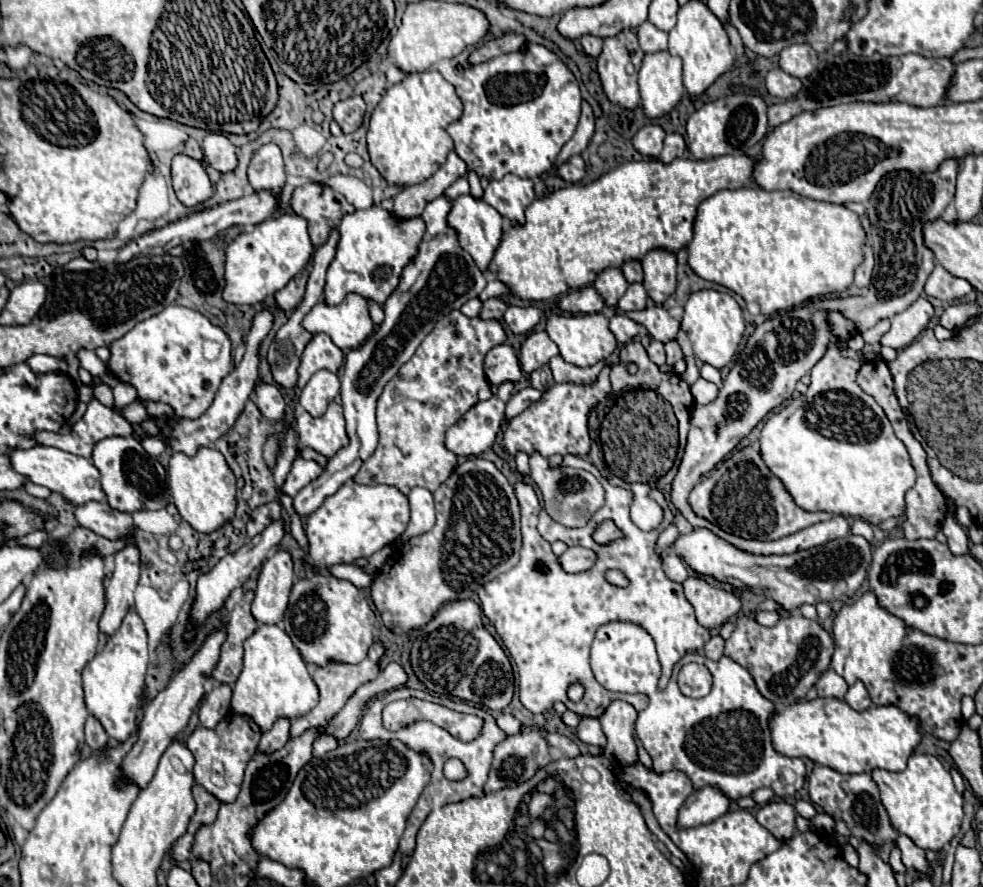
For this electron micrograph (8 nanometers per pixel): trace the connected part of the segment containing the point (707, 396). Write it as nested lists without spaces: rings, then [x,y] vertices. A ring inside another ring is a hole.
[[[698,378],[698,380],[692,384],[690,390],[692,390],[694,400],[700,402],[700,404],[708,404],[708,402],[712,402],[712,400],[718,396],[716,384],[712,384],[712,382],[704,380],[704,378]]]

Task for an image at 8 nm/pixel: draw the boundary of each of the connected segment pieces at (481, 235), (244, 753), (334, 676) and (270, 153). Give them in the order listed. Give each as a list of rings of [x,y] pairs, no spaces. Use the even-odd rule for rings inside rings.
[[[462,194],[452,202],[452,210],[448,212],[448,226],[456,230],[460,246],[472,254],[476,266],[482,272],[486,272],[488,264],[494,256],[494,250],[498,248],[500,238],[502,238],[502,216],[500,216],[500,212],[494,206],[486,204],[482,198],[474,198],[472,194]]]
[[[228,712],[218,722],[218,728],[210,730],[210,728],[198,726],[190,734],[190,738],[186,740],[186,746],[190,748],[190,752],[196,758],[196,764],[194,764],[194,778],[196,778],[196,782],[202,784],[218,800],[222,800],[222,802],[234,802],[236,796],[238,796],[238,792],[240,792],[240,786],[242,786],[246,764],[252,758],[252,754],[258,750],[260,736],[262,736],[262,730],[258,728],[258,724],[252,718],[248,718],[244,714],[232,714],[232,712]],[[214,760],[220,760],[224,764],[224,778],[226,778],[226,786],[224,788],[218,788],[210,780],[210,768],[212,768]]]
[[[376,640],[376,642],[370,646],[368,656],[366,656],[360,664],[356,664],[356,666],[354,666],[354,664],[342,664],[342,662],[330,662],[330,664],[326,664],[326,666],[312,666],[312,668],[310,668],[310,674],[312,674],[314,682],[316,682],[318,688],[320,688],[320,702],[318,702],[308,714],[304,714],[304,716],[292,720],[290,736],[300,736],[300,734],[302,734],[304,730],[308,730],[308,728],[320,728],[322,734],[320,734],[318,740],[314,742],[314,756],[324,756],[326,752],[334,750],[334,748],[338,746],[338,742],[336,742],[334,736],[328,736],[328,734],[324,732],[326,724],[328,724],[330,718],[346,704],[346,700],[356,692],[356,688],[358,688],[360,684],[364,684],[364,682],[368,682],[368,680],[374,680],[374,678],[378,676],[382,656],[384,656],[384,644],[382,644],[380,640]]]
[[[264,144],[260,150],[256,150],[248,166],[248,180],[254,190],[270,190],[280,194],[286,172],[282,152],[276,144]]]

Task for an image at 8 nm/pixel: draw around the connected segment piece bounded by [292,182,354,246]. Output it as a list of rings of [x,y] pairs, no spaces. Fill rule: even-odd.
[[[306,182],[292,194],[292,208],[298,216],[308,220],[308,234],[314,246],[322,246],[328,240],[330,228],[338,226],[344,214],[354,212],[354,206],[332,188]]]

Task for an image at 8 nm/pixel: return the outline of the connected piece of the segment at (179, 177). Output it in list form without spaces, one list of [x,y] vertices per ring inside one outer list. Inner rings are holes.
[[[178,154],[172,160],[172,184],[178,200],[186,206],[202,204],[214,192],[204,166],[186,154]]]

